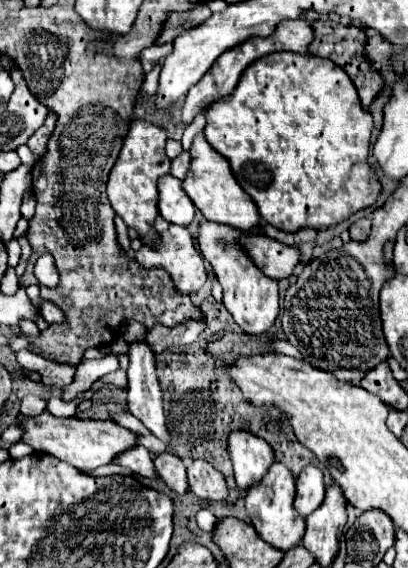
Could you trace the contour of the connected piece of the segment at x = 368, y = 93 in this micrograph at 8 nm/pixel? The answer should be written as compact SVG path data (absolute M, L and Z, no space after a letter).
M330 19L312 21L312 29L314 29L314 41L308 45L308 53L316 55L316 57L326 57L326 59L334 61L338 67L342 67L346 71L346 75L352 79L354 87L358 89L364 109L368 109L374 103L374 99L380 95L380 91L384 87L384 77L376 67L372 67L372 63L366 57L366 51L364 51L366 41L368 41L366 29L360 29L356 25L334 23Z

